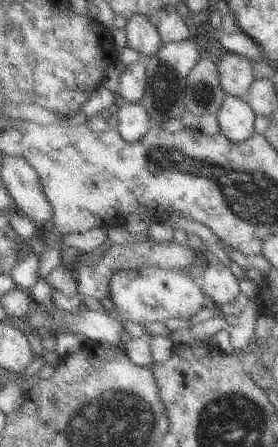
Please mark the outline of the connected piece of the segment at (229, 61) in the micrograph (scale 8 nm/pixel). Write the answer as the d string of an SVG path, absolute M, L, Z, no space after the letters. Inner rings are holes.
M225 52L217 61L222 90L234 98L246 100L254 79L251 62L232 52Z

